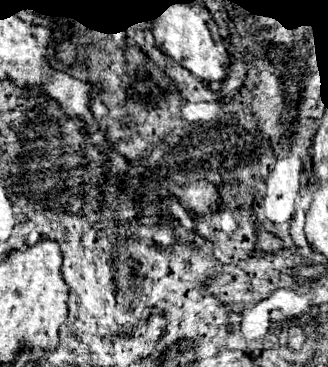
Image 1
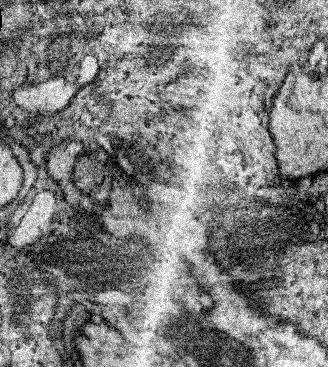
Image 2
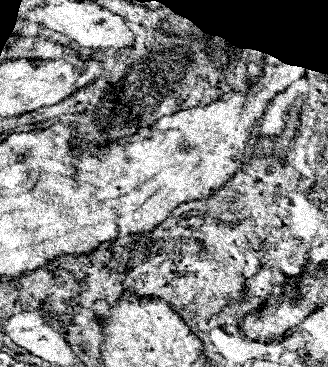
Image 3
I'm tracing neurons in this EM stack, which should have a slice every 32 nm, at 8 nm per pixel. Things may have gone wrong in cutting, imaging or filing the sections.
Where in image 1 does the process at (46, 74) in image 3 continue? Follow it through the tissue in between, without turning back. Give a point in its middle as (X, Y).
(186, 33)

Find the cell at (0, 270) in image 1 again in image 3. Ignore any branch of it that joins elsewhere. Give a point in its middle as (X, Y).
(145, 344)

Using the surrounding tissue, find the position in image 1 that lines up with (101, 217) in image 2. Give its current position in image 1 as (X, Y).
(221, 196)

